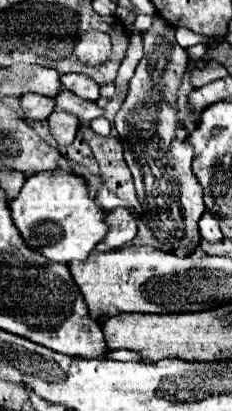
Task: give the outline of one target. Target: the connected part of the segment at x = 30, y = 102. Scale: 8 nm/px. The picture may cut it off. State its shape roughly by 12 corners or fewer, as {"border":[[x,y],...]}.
{"border":[[24,94],[22,110],[32,120],[46,120],[54,98]]}

